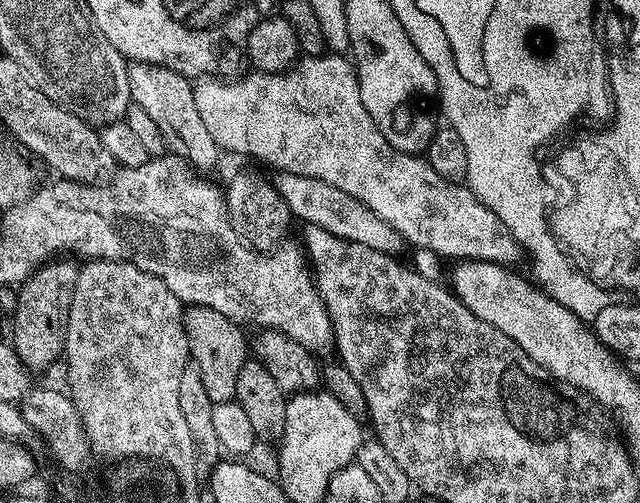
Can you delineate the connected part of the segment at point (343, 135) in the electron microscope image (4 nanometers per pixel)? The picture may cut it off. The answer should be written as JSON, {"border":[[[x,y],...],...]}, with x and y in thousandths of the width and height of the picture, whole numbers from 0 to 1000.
{"border":[[[506,105],[503,109],[480,109],[478,113],[469,115],[461,131],[452,133],[445,141],[394,139],[391,147],[392,149],[383,151],[381,157],[363,155],[359,161],[348,153],[317,153],[303,167],[308,225],[314,225],[314,241],[320,241],[320,256],[327,256],[327,264],[333,264],[333,280],[342,286],[350,302],[369,300],[370,306],[388,308],[392,316],[413,316],[420,330],[430,332],[428,338],[431,342],[450,340],[452,344],[464,344],[477,352],[500,356],[514,368],[520,368],[527,376],[533,376],[539,384],[545,384],[556,394],[558,400],[564,400],[573,410],[577,417],[581,417],[589,431],[598,433],[620,463],[628,467],[628,473],[634,477],[638,485],[642,481],[644,493],[663,491],[664,495],[673,495],[702,519],[750,515],[752,519],[764,519],[766,523],[781,523],[786,531],[798,531],[805,527],[805,521],[808,521],[811,513],[819,513],[819,493],[805,477],[798,457],[788,447],[783,431],[777,431],[777,423],[770,423],[770,416],[759,412],[759,408],[739,386],[734,372],[725,368],[722,362],[689,352],[689,344],[683,344],[683,336],[677,336],[666,314],[614,296],[614,288],[608,288],[608,280],[602,280],[602,272],[595,264],[591,249],[583,241],[577,217],[570,217],[570,209],[564,197],[564,177],[561,175],[561,145],[555,139],[553,123],[550,123],[541,107]]]}

